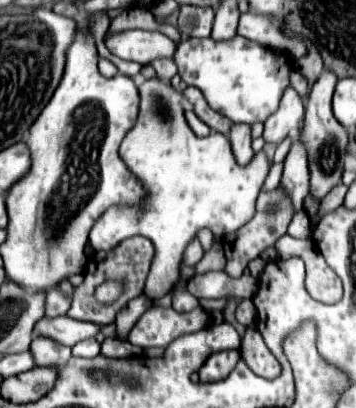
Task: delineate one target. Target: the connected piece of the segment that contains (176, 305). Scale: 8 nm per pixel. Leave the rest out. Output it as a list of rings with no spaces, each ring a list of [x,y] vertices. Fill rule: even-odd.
[[[178,282],[178,284],[176,284],[174,294],[176,294],[176,296],[174,296],[172,308],[174,308],[176,312],[192,312],[194,308],[200,308],[198,298],[190,296],[188,292],[184,292],[184,284],[182,284],[182,282]]]

